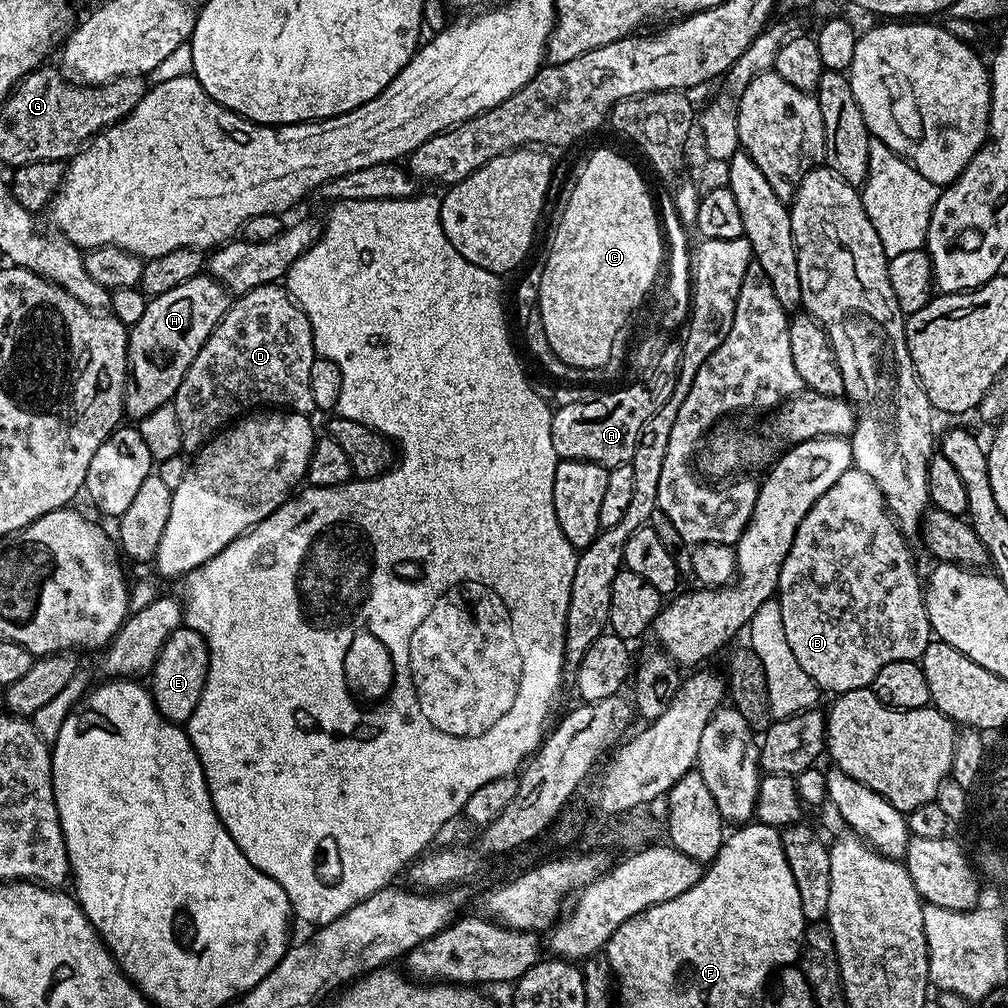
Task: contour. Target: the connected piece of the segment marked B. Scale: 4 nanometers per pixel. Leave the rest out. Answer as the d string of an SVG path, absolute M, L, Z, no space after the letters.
M854 466L846 469L842 478L838 478L838 482L810 506L806 518L802 518L790 554L786 554L786 562L782 562L778 599L786 642L790 642L794 658L798 658L798 666L802 666L817 688L825 693L867 688L882 666L903 660L919 661L933 639L928 607L924 604L922 576L920 580L907 543L870 474Z

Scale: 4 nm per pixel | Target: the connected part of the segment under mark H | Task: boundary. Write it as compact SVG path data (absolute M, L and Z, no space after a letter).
M207 274L190 278L190 282L182 282L182 286L174 286L174 290L166 290L166 294L158 294L149 299L146 314L142 314L138 323L131 325L128 334L128 381L124 387L125 417L133 416L133 421L139 422L146 414L154 414L154 410L158 410L163 404L172 403L178 386L182 386L182 378L186 378L186 370L190 370L190 362L198 358L198 350L202 350L214 326L222 322L229 303L228 289Z

